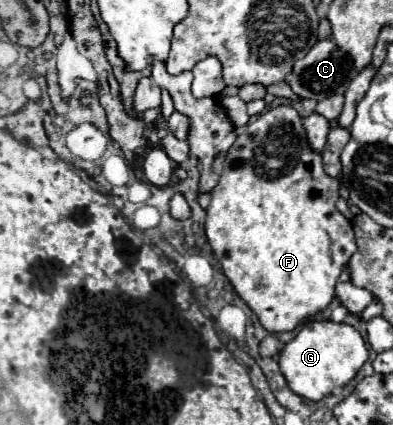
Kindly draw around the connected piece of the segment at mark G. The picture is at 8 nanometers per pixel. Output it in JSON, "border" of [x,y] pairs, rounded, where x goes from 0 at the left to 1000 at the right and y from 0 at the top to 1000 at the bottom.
{"border":[[[822,751],[822,755],[781,755],[766,769],[761,788],[715,821],[710,864],[740,920],[786,944],[817,944],[852,911],[873,911],[878,901],[888,901],[934,845],[939,831],[908,774],[898,774],[883,760],[852,760],[842,751]]]}

